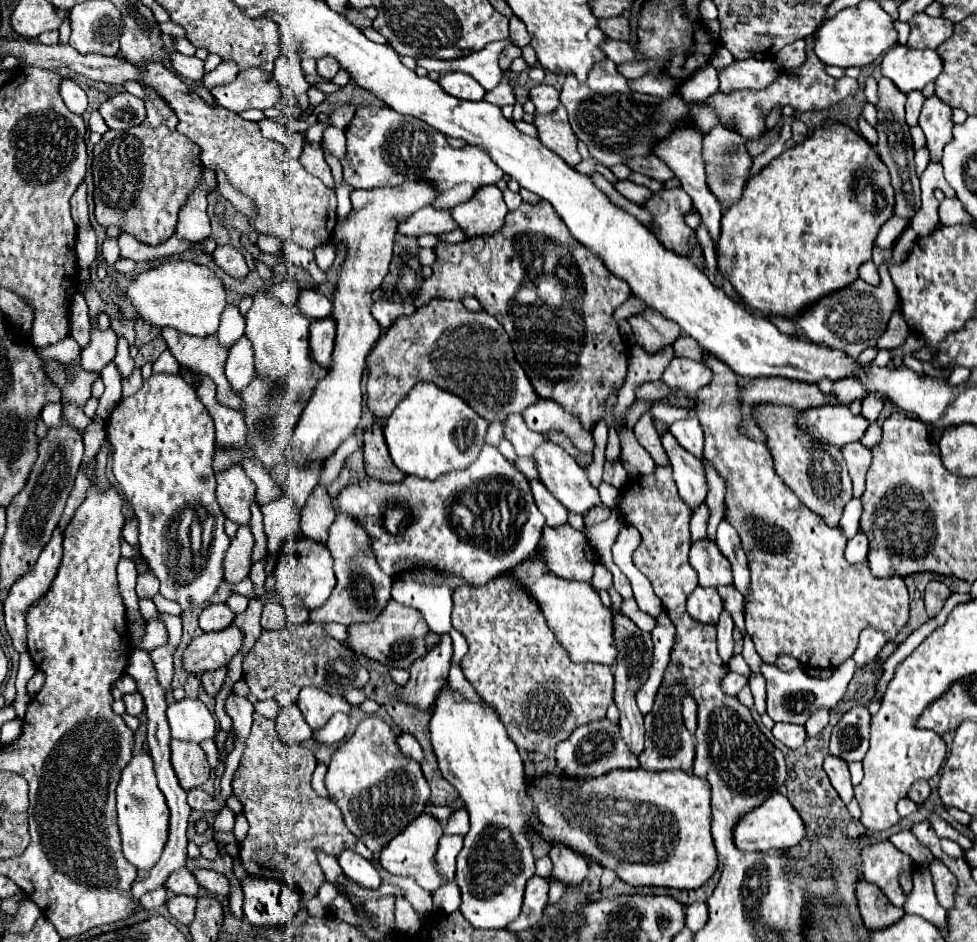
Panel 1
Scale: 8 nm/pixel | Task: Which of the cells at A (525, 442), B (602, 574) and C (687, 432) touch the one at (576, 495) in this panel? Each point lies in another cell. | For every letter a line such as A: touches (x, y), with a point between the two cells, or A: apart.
A: touches (538, 446)
B: apart
C: apart

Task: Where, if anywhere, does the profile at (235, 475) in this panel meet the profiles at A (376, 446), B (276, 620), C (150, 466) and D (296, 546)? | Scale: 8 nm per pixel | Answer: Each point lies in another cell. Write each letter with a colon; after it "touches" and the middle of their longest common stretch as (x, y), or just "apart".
A: apart
B: apart
C: touches (216, 500)
D: apart

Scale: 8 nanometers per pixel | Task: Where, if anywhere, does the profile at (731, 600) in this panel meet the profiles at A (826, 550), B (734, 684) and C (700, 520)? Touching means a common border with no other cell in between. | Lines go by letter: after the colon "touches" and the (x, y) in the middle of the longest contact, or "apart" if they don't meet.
A: touches (744, 620)
B: apart
C: apart

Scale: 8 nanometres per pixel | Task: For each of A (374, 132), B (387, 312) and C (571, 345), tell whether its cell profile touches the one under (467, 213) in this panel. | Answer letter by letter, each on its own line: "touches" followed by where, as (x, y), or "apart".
A: touches (473, 195)
B: apart
C: touches (495, 233)

